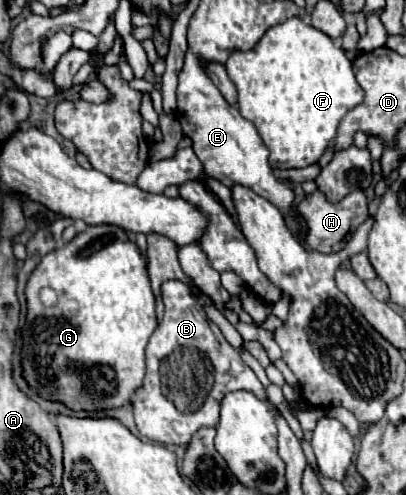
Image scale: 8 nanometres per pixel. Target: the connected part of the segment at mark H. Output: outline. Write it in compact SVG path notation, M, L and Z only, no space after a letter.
M317 188L315 192L307 194L305 200L301 204L297 204L297 214L303 216L303 220L307 222L307 234L305 234L305 244L315 250L315 252L323 252L323 254L331 254L343 248L343 244L351 238L351 234L357 230L357 226L361 222L367 220L367 198L361 190L353 190L351 194L347 194L343 200L339 202L331 202L327 200L327 196Z

